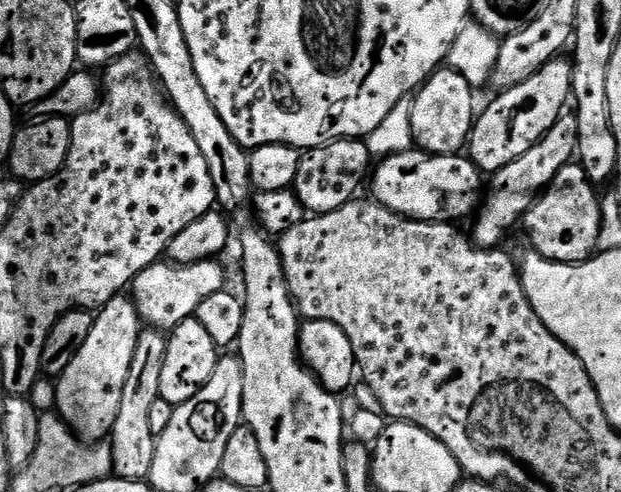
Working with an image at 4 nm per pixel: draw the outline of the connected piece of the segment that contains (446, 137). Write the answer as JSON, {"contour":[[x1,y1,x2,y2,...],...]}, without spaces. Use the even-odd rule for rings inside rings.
{"contour":[[448,65,434,71,412,96,411,129,414,144,430,155,456,155,464,152,475,122,473,95,475,89,467,77,463,77,463,73,454,71]]}

